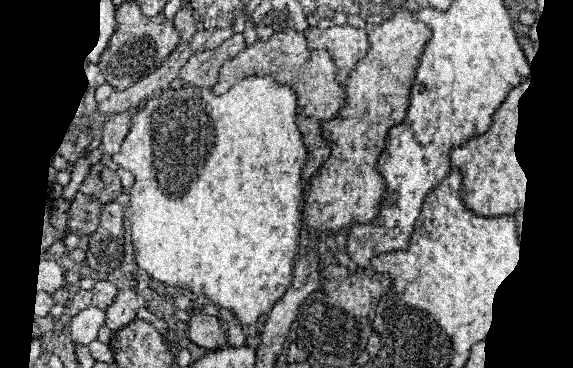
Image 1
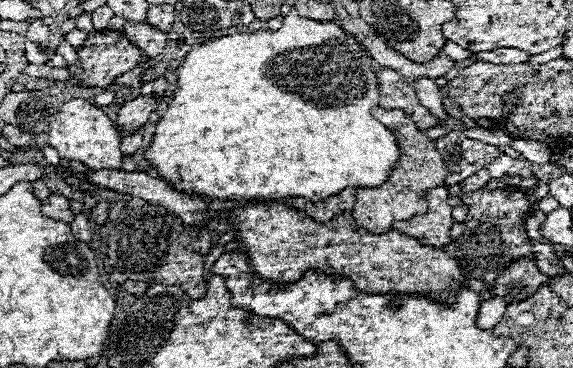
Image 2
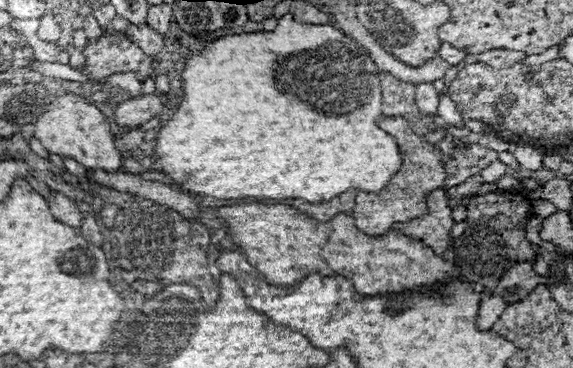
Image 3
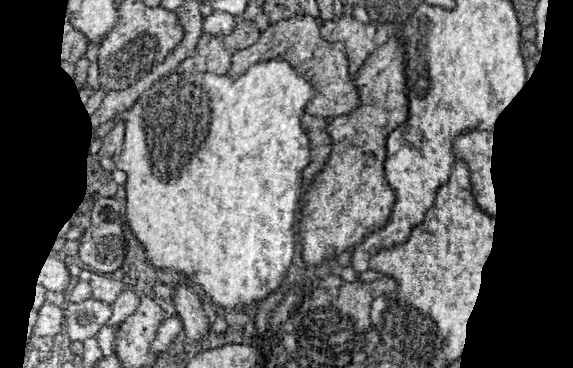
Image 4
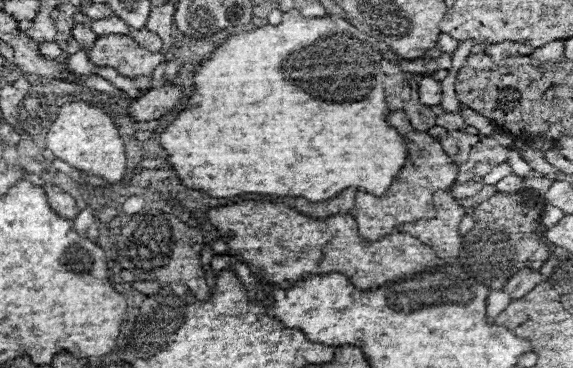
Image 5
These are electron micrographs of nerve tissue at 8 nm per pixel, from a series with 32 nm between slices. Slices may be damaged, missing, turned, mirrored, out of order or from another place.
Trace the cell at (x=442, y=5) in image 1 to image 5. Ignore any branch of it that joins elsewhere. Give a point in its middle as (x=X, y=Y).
(x=497, y=301)

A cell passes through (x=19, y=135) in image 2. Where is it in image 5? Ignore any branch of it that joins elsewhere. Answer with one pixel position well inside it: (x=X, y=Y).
(x=9, y=137)

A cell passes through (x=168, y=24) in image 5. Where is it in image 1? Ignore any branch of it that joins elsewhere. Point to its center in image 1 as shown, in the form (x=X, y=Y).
(x=104, y=292)

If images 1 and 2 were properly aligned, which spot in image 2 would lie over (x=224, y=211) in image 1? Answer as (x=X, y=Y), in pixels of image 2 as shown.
(x=247, y=120)

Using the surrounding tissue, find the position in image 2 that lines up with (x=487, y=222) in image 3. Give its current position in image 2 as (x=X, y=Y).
(x=490, y=219)

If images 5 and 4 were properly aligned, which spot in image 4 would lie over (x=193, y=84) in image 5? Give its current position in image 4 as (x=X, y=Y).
(x=172, y=265)

